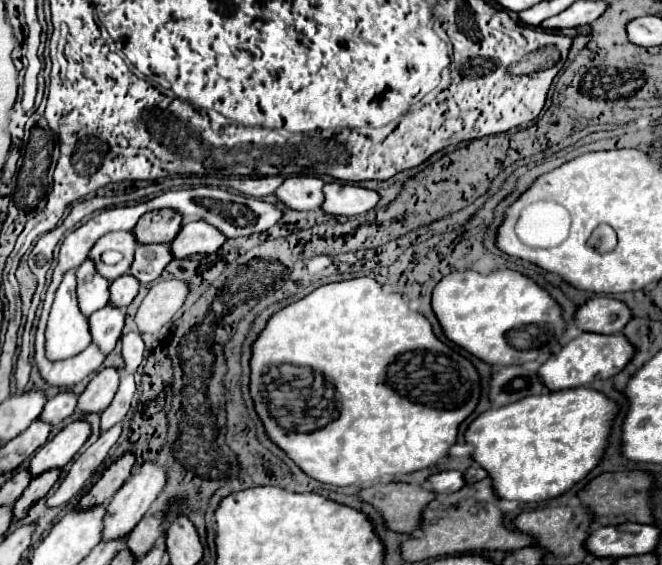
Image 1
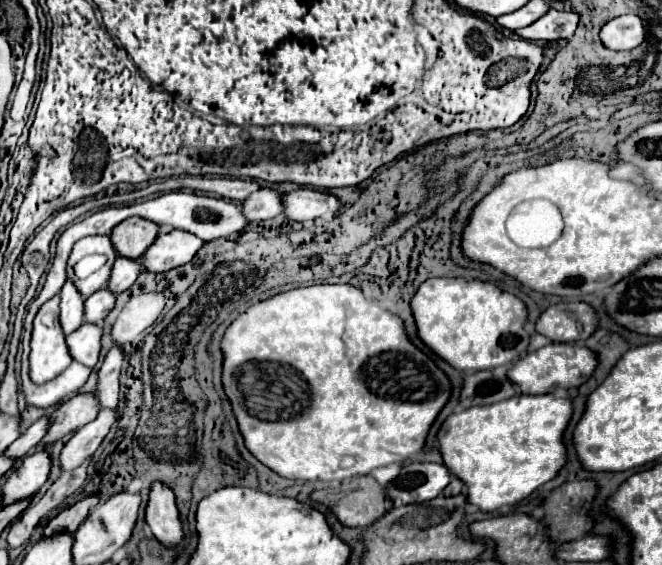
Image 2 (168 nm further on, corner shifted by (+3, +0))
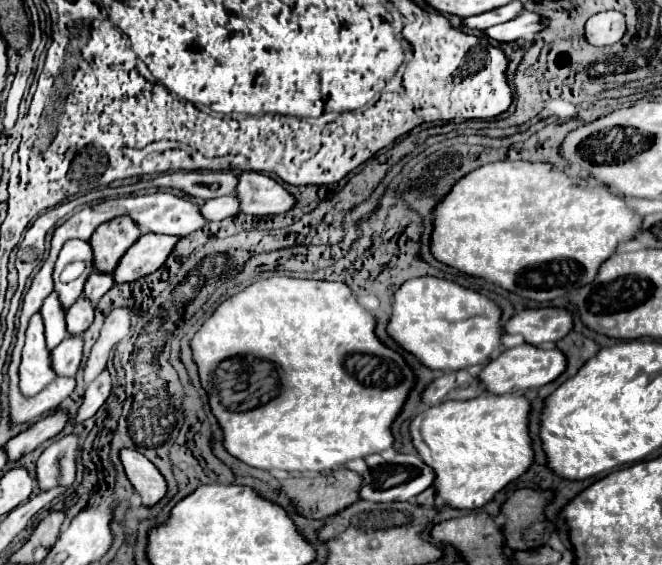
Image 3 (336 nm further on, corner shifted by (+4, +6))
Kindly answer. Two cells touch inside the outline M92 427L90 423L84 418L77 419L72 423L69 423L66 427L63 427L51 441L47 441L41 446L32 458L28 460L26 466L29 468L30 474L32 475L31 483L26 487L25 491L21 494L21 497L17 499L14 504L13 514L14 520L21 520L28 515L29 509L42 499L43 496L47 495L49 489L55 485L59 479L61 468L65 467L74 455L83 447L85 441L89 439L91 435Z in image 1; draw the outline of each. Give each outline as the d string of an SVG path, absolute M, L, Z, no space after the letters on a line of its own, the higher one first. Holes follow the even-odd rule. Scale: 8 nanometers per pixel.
M85 417L63 427L28 460L26 466L30 474L36 476L49 469L65 467L89 439L91 430L92 427Z
M61 468L49 469L40 475L32 476L31 483L26 487L21 497L14 504L14 520L21 520L28 515L29 509L47 495L49 489L55 485L59 479Z

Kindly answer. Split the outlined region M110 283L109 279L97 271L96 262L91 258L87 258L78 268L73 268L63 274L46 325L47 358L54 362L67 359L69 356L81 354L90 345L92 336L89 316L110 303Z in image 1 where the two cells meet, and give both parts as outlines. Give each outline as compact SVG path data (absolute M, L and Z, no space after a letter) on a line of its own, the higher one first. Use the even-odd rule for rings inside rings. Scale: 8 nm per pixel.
M87 258L76 268L78 306L82 314L91 316L110 303L109 287L111 281L97 271L94 259Z
M76 268L63 274L61 284L55 293L46 327L46 354L47 358L52 359L54 362L67 359L72 355L81 354L92 342L89 316L82 314L78 306Z

